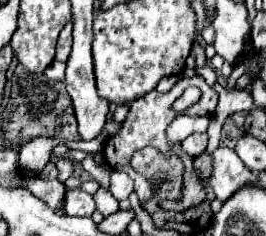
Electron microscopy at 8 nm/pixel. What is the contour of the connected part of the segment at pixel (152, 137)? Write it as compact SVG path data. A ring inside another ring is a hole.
M193 76L193 78L183 78L183 80L179 80L167 94L159 94L159 92L149 92L149 94L145 94L143 98L137 98L135 100L135 108L131 108L129 110L129 116L125 118L125 124L123 124L123 128L121 128L121 132L117 134L117 136L113 136L111 138L111 142L113 142L113 148L115 148L115 152L105 152L105 160L107 160L107 164L113 168L113 170L123 170L123 172L127 172L129 176L131 176L131 180L135 182L135 192L137 192L137 196L139 196L139 200L141 202L147 202L149 198L151 198L151 186L149 186L149 182L143 178L143 176L139 176L137 172L133 172L131 168L129 168L129 158L131 158L131 154L137 150L137 148L143 148L143 146L155 146L155 148L167 148L167 138L165 138L165 128L167 128L167 124L175 118L175 110L173 110L173 102L183 94L183 90L187 88L187 86L197 86L199 90L201 90L201 98L199 98L199 102L195 102L193 106L189 106L185 112L187 114L191 114L191 116L203 116L203 114L213 114L215 112L215 106L217 106L217 100L219 100L219 94L213 90L213 86L209 86L207 82L205 82L205 78L203 76Z

